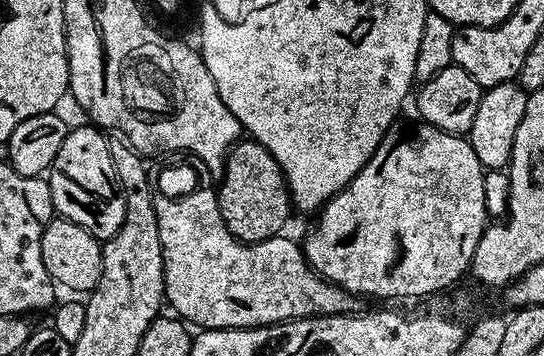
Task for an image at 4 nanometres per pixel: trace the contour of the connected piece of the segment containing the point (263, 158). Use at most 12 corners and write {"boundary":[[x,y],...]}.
{"boundary":[[239,139],[216,188],[243,244],[285,229],[292,197],[264,146]]}

